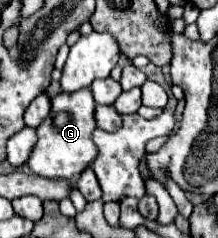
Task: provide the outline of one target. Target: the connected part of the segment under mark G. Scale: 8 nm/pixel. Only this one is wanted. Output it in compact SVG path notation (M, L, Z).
M80 89L76 93L58 93L52 99L50 115L36 129L38 143L32 149L26 165L34 175L46 179L74 179L80 175L96 157L96 145L92 141L92 131L96 129L94 121L94 97L90 89Z

